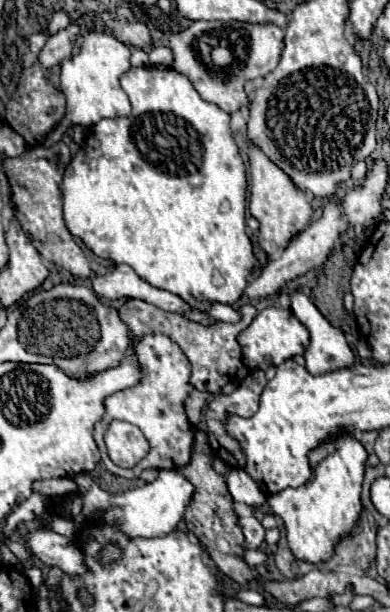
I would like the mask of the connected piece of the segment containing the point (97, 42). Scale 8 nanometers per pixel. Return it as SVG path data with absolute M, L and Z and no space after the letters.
M89 31L79 37L79 53L71 55L61 63L61 91L67 97L67 113L63 121L47 136L44 147L51 147L53 143L61 141L69 125L93 127L101 119L125 117L131 111L129 97L121 89L121 75L131 67L131 51L127 45L117 41L111 33L105 31Z

